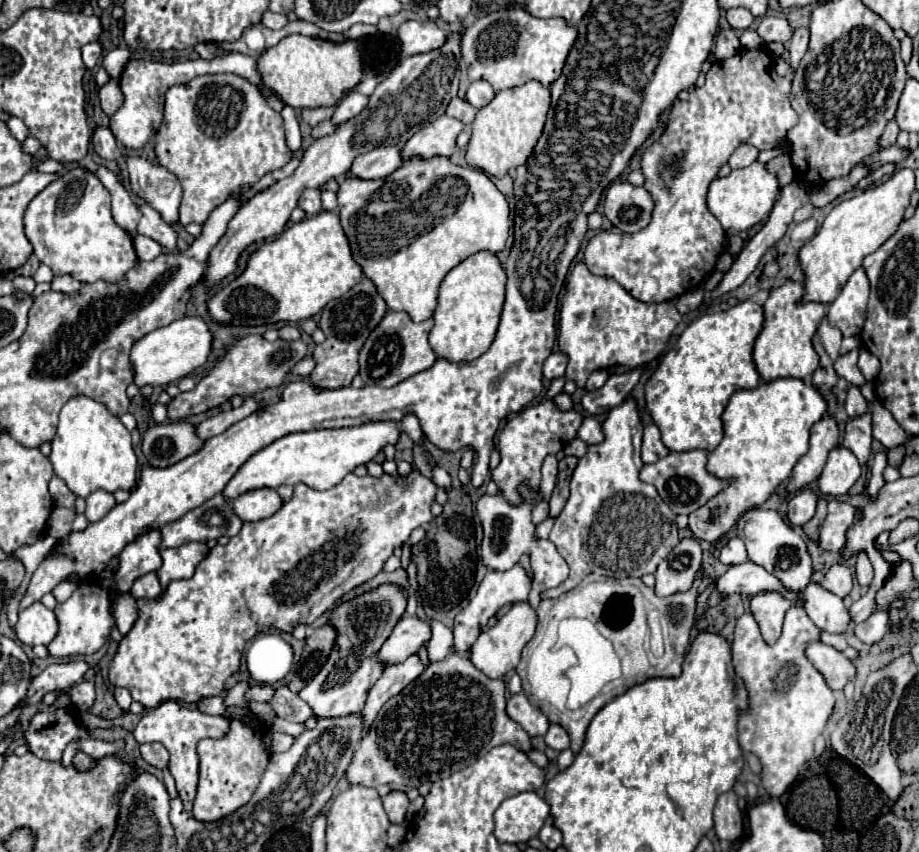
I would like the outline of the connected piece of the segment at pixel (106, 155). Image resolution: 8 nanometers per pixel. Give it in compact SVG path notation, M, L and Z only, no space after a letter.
M97 127L91 135L91 145L103 159L113 161L121 157L121 147L117 145L117 139L113 137L109 127Z

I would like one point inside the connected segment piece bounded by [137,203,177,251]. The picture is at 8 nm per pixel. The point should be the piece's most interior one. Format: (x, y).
(151, 225)

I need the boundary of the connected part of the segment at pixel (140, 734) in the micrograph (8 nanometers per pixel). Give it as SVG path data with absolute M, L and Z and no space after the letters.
M165 701L157 709L151 709L141 717L133 735L135 735L137 743L159 741L167 747L167 751L171 755L169 771L175 779L177 793L179 793L179 797L185 805L185 811L189 813L191 807L193 807L193 799L195 799L195 793L197 793L197 779L199 779L199 759L197 759L197 753L195 753L195 745L205 737L223 737L227 731L229 731L227 717L205 715L197 709L181 707L177 701Z

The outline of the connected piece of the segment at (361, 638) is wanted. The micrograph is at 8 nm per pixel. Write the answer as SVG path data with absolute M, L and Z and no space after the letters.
M383 583L373 591L367 591L351 601L339 603L331 613L327 623L337 631L337 641L333 643L333 653L329 653L327 663L321 667L317 677L313 677L299 697L309 703L317 717L347 717L359 713L365 705L369 689L381 677L387 667L377 659L381 645L387 641L389 633L401 621L407 609L407 591L393 583Z

